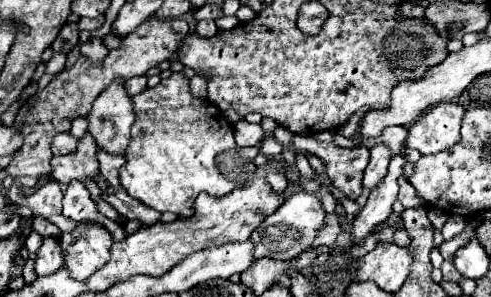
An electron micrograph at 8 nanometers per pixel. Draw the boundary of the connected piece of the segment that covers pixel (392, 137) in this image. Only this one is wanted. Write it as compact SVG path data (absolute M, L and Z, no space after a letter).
M387 127L383 129L383 133L375 139L361 139L361 147L367 147L367 149L373 149L375 145L387 145L389 151L391 151L391 157L395 157L395 151L401 149L403 145L403 139L407 137L407 129L405 127Z

